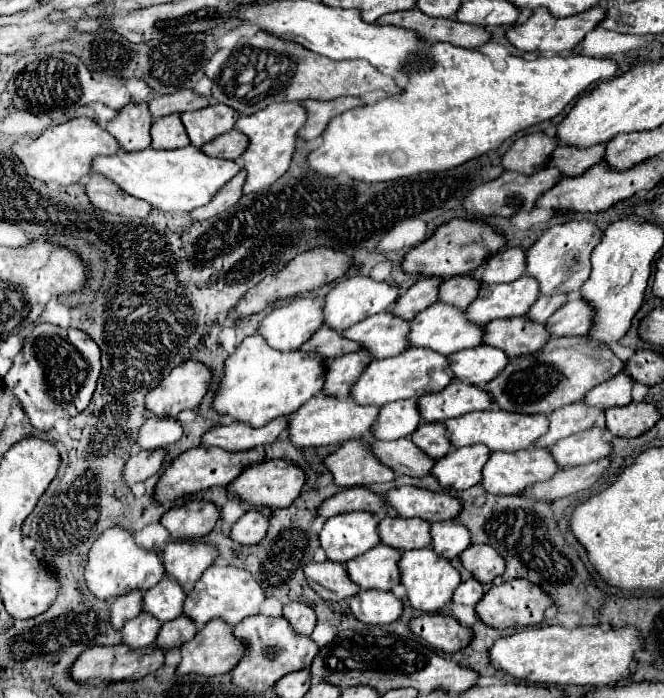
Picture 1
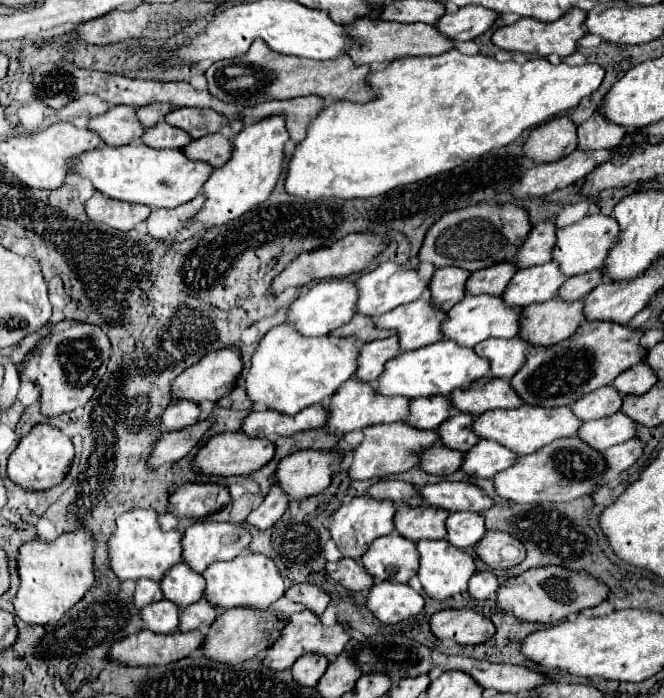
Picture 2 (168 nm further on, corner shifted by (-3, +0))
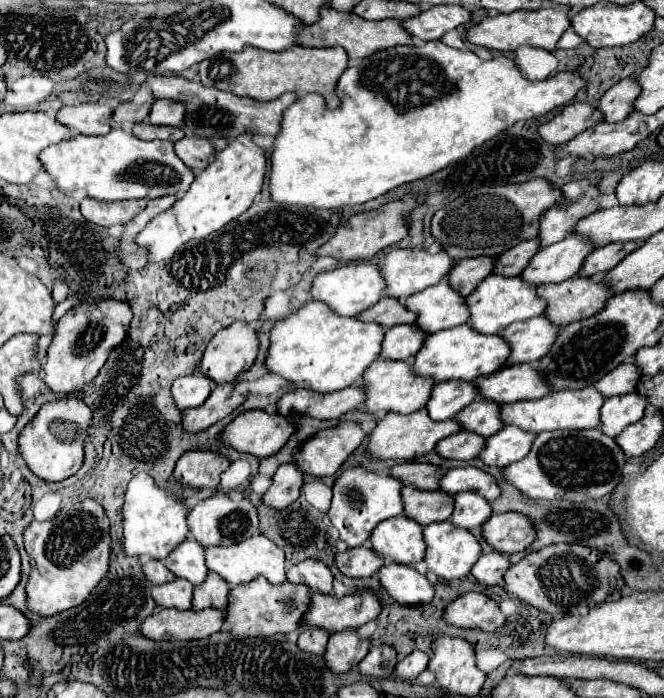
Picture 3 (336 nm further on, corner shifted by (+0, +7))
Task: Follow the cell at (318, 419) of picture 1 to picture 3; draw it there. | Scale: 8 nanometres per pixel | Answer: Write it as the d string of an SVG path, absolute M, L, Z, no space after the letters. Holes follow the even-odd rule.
M376 358L376 362L372 362L372 366L368 366L368 370L362 374L362 388L364 388L364 404L362 410L368 414L376 414L376 412L396 412L396 414L410 414L416 412L420 408L424 408L424 404L430 398L432 392L432 380L430 378L418 378L412 374L408 362L404 360L384 360L384 358Z

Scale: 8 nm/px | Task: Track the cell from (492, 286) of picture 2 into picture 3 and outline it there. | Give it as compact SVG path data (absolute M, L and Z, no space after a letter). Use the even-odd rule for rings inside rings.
M524 240L518 246L506 250L504 254L494 258L494 274L500 276L518 276L526 264L530 262L530 258L536 254L536 250L540 248L538 240Z

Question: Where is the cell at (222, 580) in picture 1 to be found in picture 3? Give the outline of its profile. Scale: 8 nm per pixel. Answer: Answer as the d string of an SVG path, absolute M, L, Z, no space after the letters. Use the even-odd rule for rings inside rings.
M256 534L246 542L232 544L232 546L212 546L206 550L206 566L208 570L220 574L230 588L240 586L244 582L252 582L256 576L264 576L272 584L282 584L286 580L286 558L284 552L266 536Z

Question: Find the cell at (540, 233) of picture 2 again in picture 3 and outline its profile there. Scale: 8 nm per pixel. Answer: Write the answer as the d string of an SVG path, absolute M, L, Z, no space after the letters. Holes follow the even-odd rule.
M574 180L564 184L562 188L564 200L558 206L552 206L548 212L540 216L540 246L550 246L568 236L574 224L598 210L598 190L588 180Z

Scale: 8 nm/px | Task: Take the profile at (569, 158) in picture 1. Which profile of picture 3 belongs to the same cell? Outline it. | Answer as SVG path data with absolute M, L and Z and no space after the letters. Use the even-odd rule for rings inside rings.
M624 78L618 84L614 84L596 104L596 108L602 112L602 122L622 122L632 112L632 102L638 94L640 88L632 78Z

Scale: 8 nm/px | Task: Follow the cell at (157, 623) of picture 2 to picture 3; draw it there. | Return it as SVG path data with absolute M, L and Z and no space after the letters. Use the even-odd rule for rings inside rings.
M176 578L172 582L152 586L152 598L160 608L176 608L176 610L188 610L192 600L194 586L182 578Z

